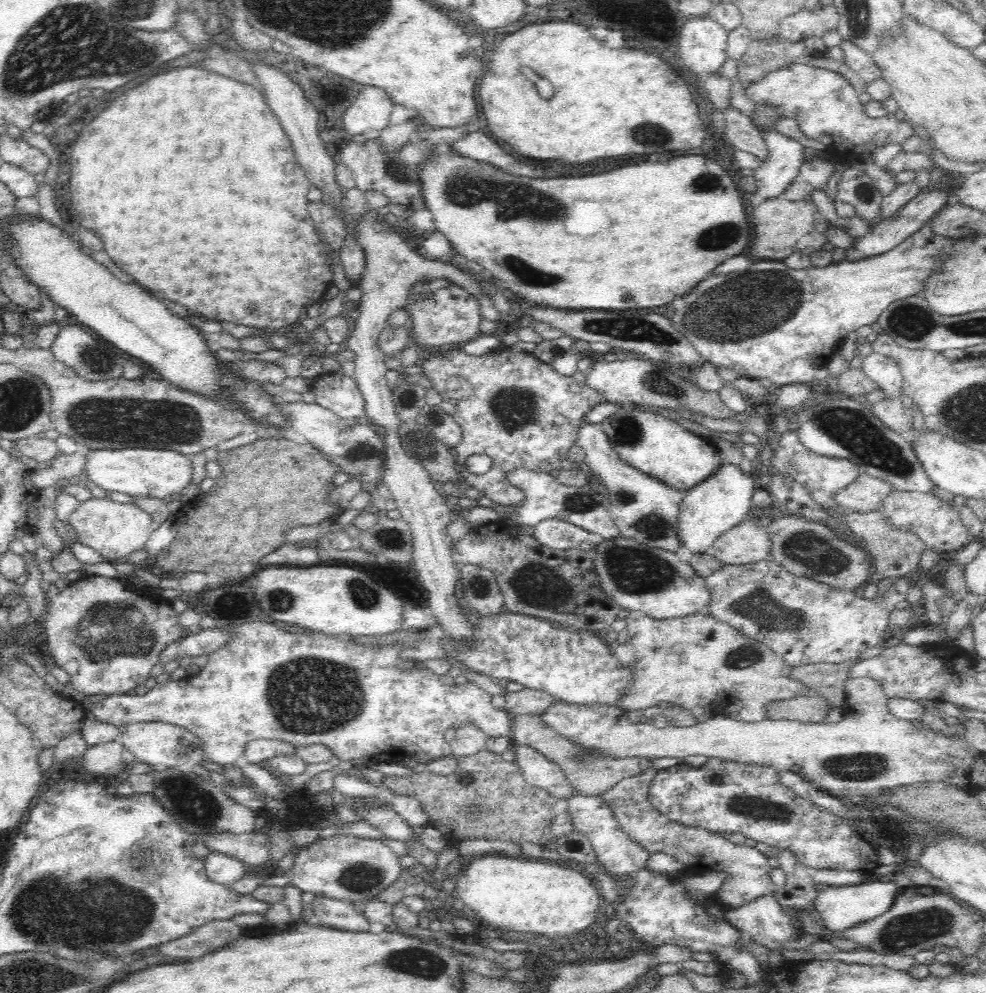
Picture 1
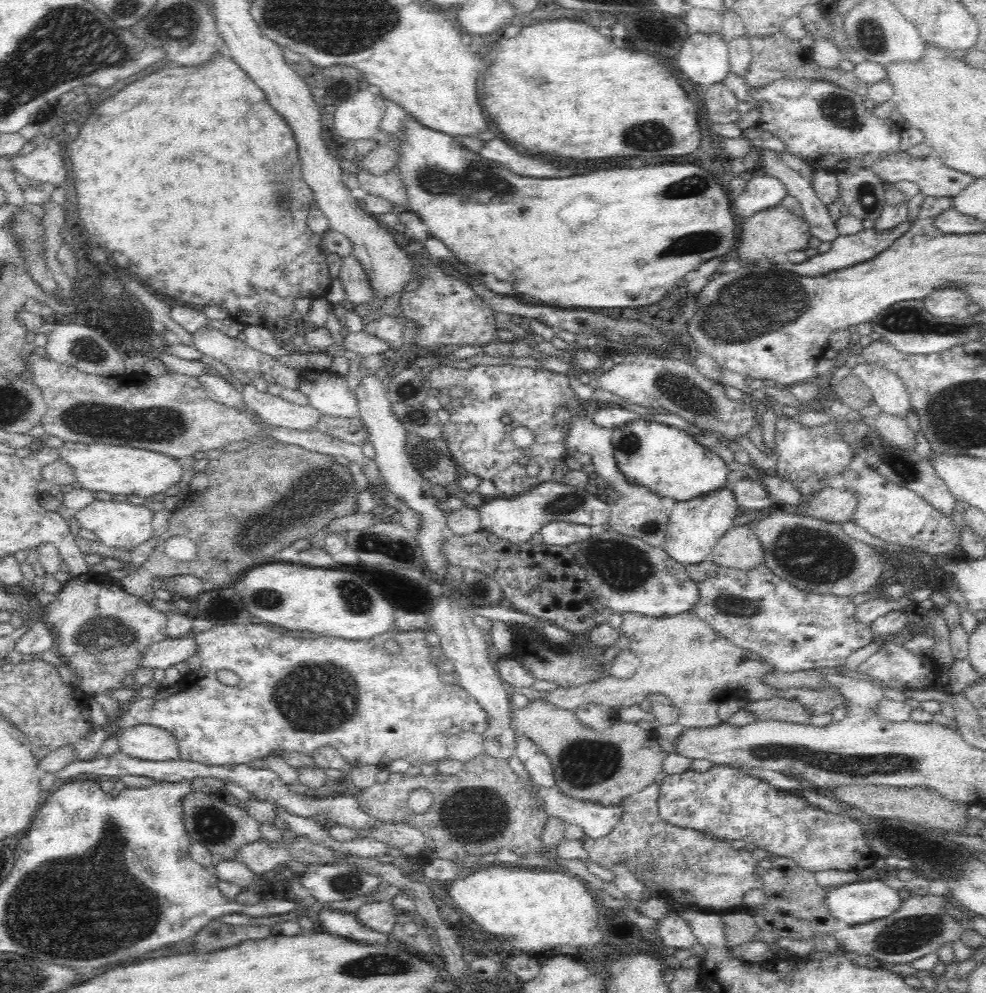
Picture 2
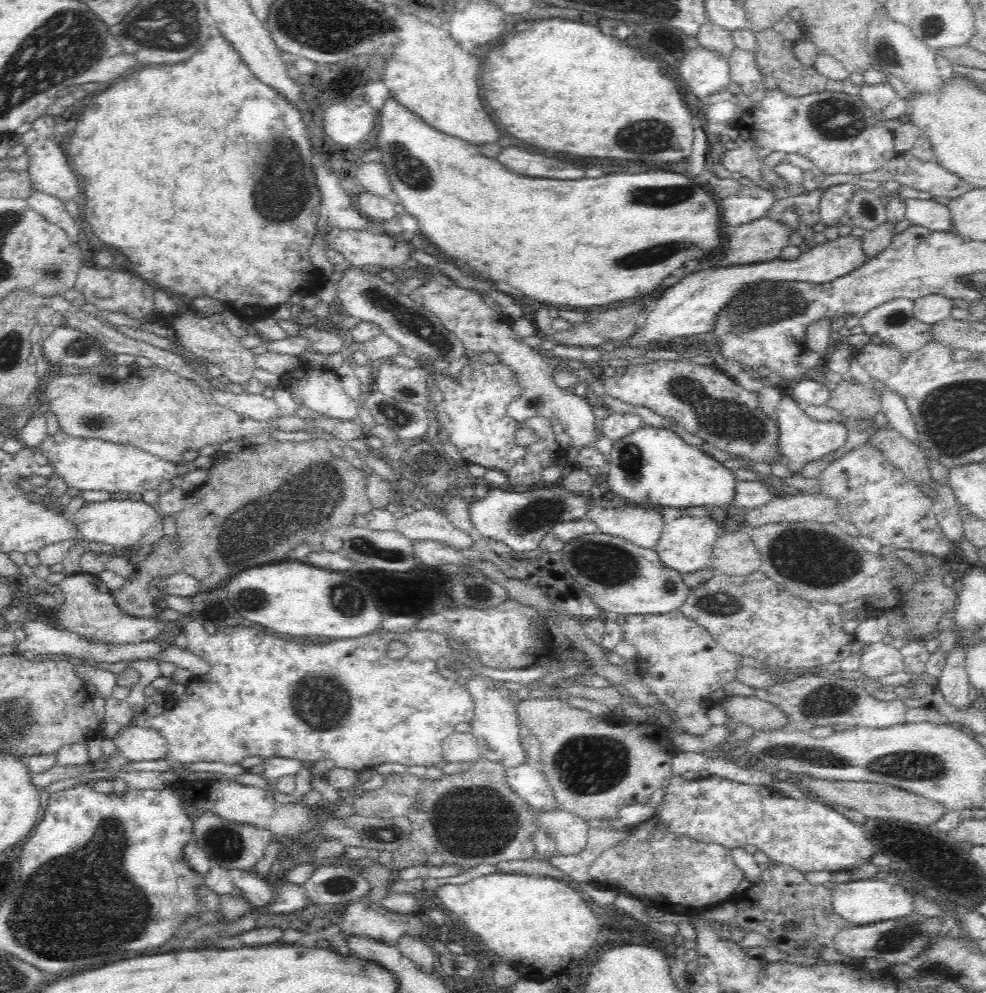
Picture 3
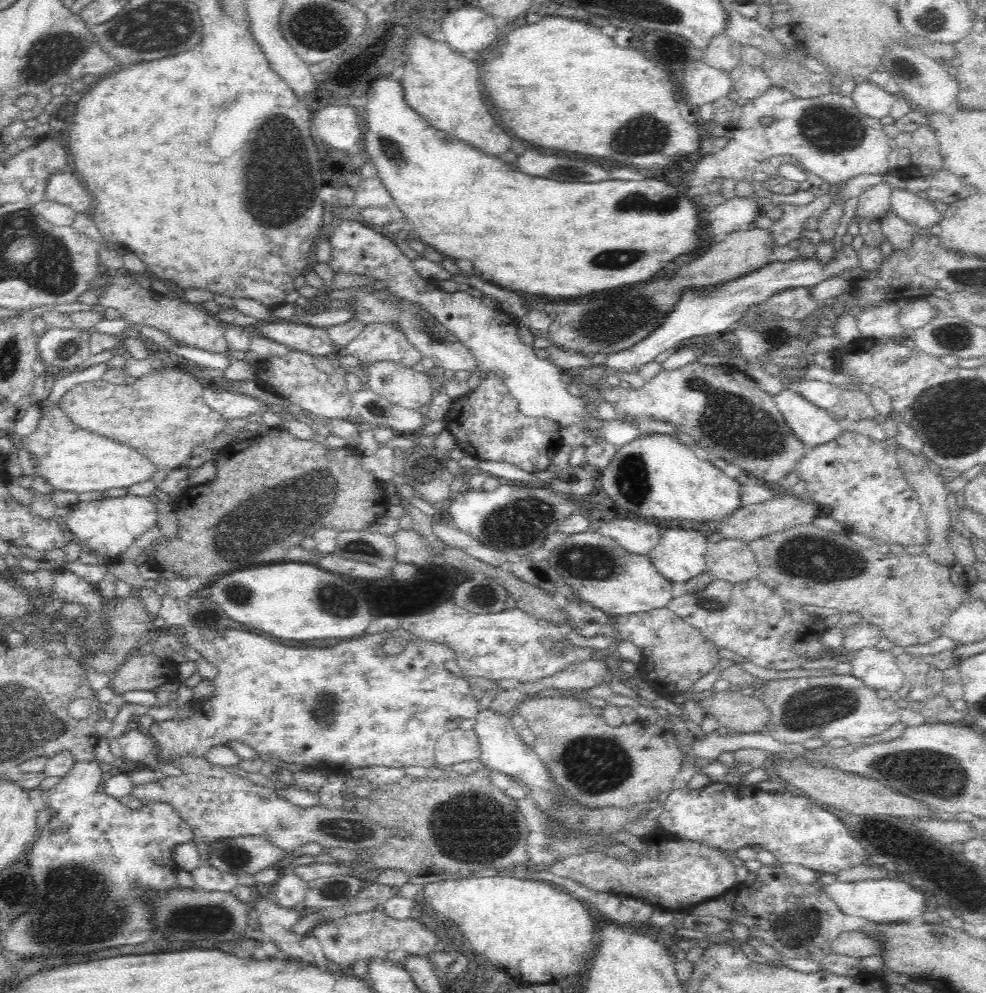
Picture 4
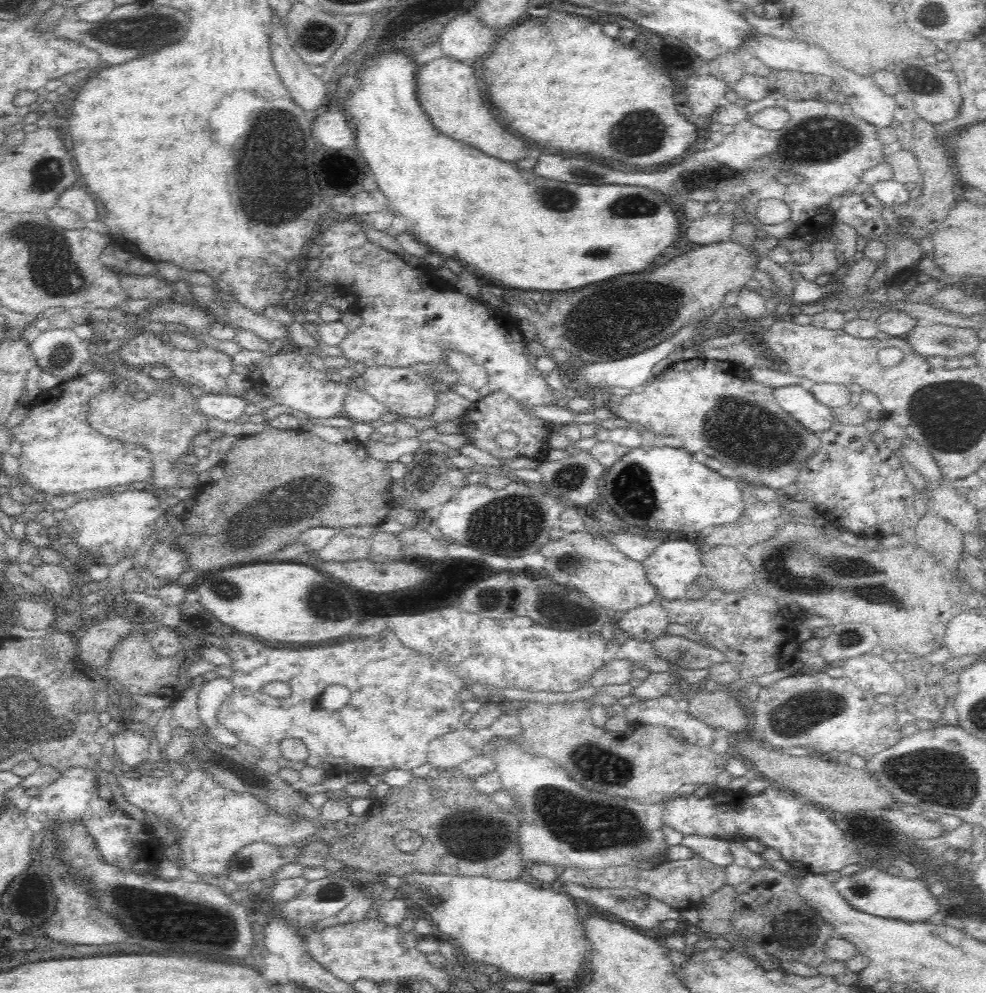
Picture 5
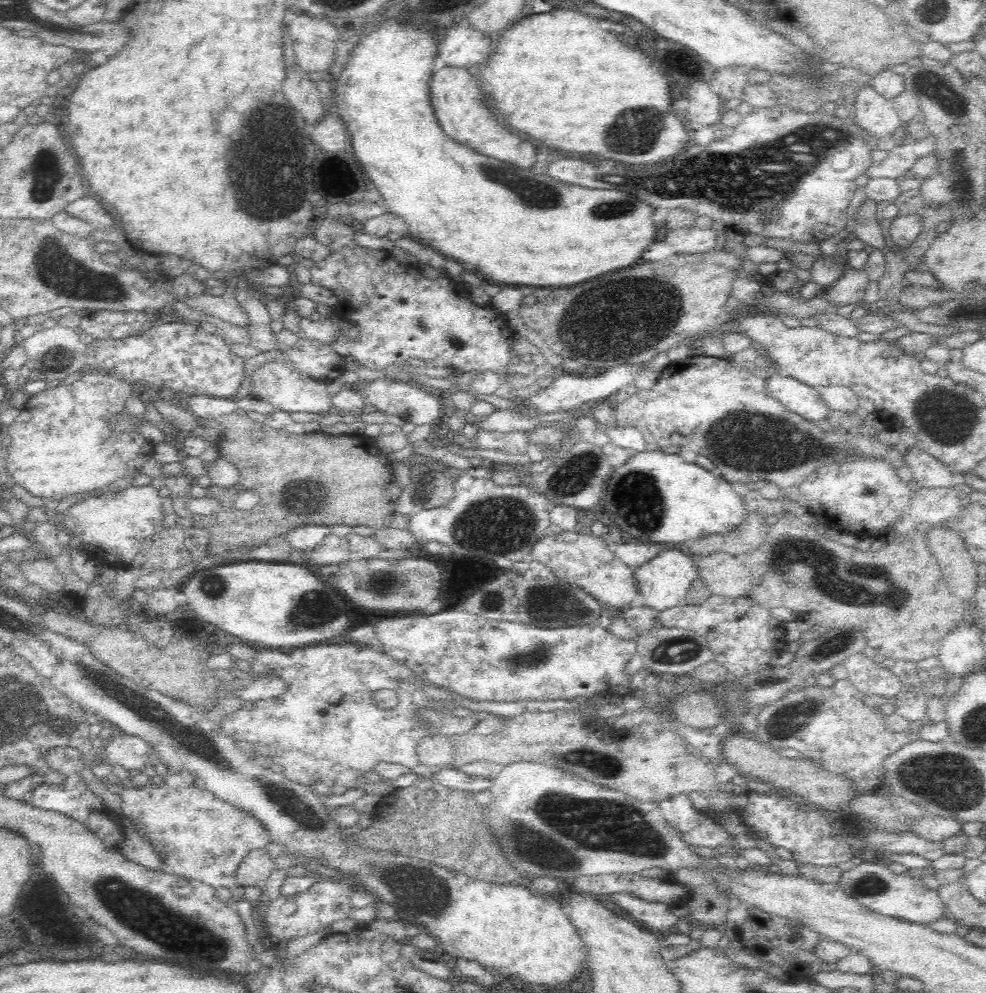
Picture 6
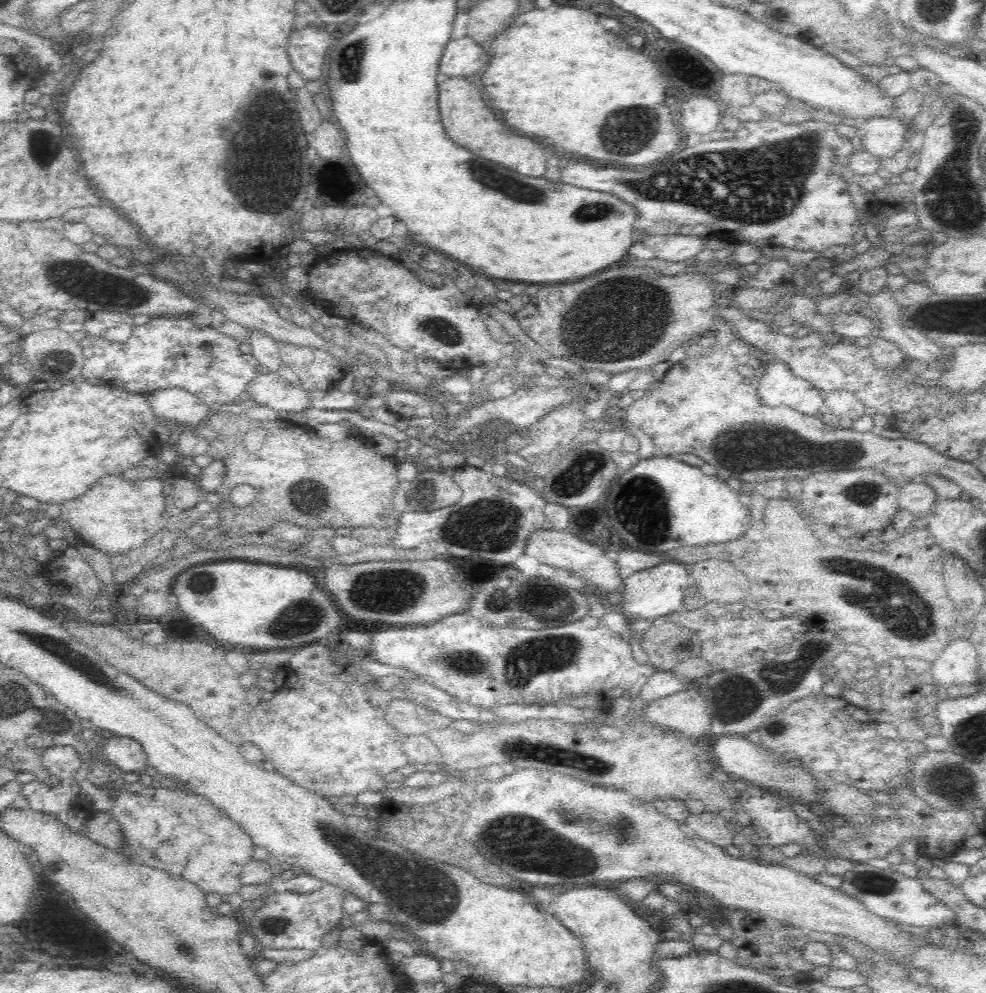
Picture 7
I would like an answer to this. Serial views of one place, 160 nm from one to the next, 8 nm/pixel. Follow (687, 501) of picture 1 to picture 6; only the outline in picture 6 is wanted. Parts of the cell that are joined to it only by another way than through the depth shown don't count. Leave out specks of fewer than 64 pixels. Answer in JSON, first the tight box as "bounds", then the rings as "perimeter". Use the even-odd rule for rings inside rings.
{"bounds":[633,550,698,612],"perimeter":[[[668,550],[666,554],[658,554],[654,560],[649,560],[633,571],[636,591],[642,597],[642,605],[661,612],[685,604],[686,595],[698,581],[694,562],[688,556],[678,550]]]}

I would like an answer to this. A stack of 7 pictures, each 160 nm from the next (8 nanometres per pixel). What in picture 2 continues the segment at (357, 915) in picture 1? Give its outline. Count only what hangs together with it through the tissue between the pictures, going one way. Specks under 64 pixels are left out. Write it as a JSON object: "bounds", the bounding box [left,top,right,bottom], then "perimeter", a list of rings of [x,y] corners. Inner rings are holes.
{"bounds":[319,909,392,947],"perimeter":[[[322,909],[319,915],[321,927],[328,930],[330,934],[338,934],[342,938],[348,938],[358,943],[366,943],[368,946],[389,947],[392,945],[390,936],[376,933],[374,930],[363,926],[363,924],[357,922],[354,914]]]}

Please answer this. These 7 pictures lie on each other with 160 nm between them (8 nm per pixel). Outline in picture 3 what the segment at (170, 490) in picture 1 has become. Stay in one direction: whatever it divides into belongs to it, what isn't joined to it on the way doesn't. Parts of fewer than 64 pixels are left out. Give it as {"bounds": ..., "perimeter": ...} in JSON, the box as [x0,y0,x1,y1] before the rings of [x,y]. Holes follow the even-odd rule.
{"bounds":[37,429,177,494],"perimeter":[[[60,429],[46,437],[37,449],[52,465],[53,474],[64,480],[67,488],[76,488],[80,492],[106,490],[143,494],[146,490],[156,490],[160,482],[170,481],[177,476],[176,465],[134,446],[120,445],[98,438],[77,438]]]}

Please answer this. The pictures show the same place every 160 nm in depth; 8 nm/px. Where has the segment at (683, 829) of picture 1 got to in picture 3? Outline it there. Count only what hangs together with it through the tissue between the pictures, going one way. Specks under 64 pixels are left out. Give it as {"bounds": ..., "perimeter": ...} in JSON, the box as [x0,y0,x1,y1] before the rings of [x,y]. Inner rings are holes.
{"bounds":[587,813,745,915],"perimeter":[[[659,813],[634,825],[617,846],[602,852],[587,874],[589,883],[602,891],[620,891],[640,901],[649,900],[651,906],[665,912],[682,915],[729,901],[745,878],[730,850],[670,833]]]}

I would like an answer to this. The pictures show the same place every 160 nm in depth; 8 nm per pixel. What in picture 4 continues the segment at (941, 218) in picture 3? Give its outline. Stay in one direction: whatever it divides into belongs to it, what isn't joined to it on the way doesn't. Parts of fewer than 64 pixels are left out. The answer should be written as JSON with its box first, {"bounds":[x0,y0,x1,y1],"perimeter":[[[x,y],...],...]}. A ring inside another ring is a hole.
{"bounds":[890,183,941,228],"perimeter":[[[901,183],[892,186],[890,191],[890,210],[902,220],[920,228],[938,225],[941,215],[929,201],[918,198]]]}

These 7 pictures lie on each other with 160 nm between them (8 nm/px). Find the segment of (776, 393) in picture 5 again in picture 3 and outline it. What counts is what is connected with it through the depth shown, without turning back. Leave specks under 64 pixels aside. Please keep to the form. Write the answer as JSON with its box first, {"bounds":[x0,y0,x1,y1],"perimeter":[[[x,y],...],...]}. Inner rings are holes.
{"bounds":[776,392,848,468],"perimeter":[[[786,392],[780,400],[776,410],[776,418],[779,425],[778,449],[780,449],[781,464],[796,468],[800,464],[819,461],[831,452],[843,448],[848,439],[846,426],[834,422],[817,422],[806,414],[804,407],[794,401],[794,398]]]}

